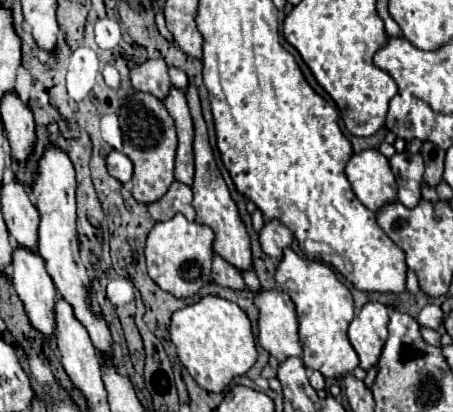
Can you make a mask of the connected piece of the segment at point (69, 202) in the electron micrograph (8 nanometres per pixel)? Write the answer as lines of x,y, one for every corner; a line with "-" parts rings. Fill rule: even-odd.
49,146
43,158
39,160
39,172
33,186
33,196
37,202
37,210
41,214
37,252
45,260
47,274
57,286
61,298
65,298
65,302
71,304
75,318
87,328
95,350
99,354
113,354
115,340
111,336
109,324
105,322
105,318
93,318
93,314
89,314
89,304
85,302
85,294
89,294
91,278
79,258
79,240
75,232
75,168
69,156
55,146

